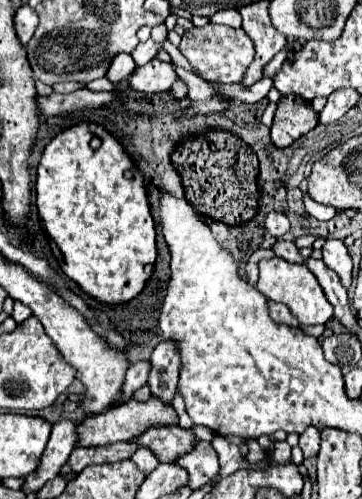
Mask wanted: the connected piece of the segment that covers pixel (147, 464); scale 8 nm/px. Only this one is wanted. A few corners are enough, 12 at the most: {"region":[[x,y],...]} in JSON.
{"region":[[140,450],[134,454],[132,462],[150,474],[158,460],[150,450]]}

